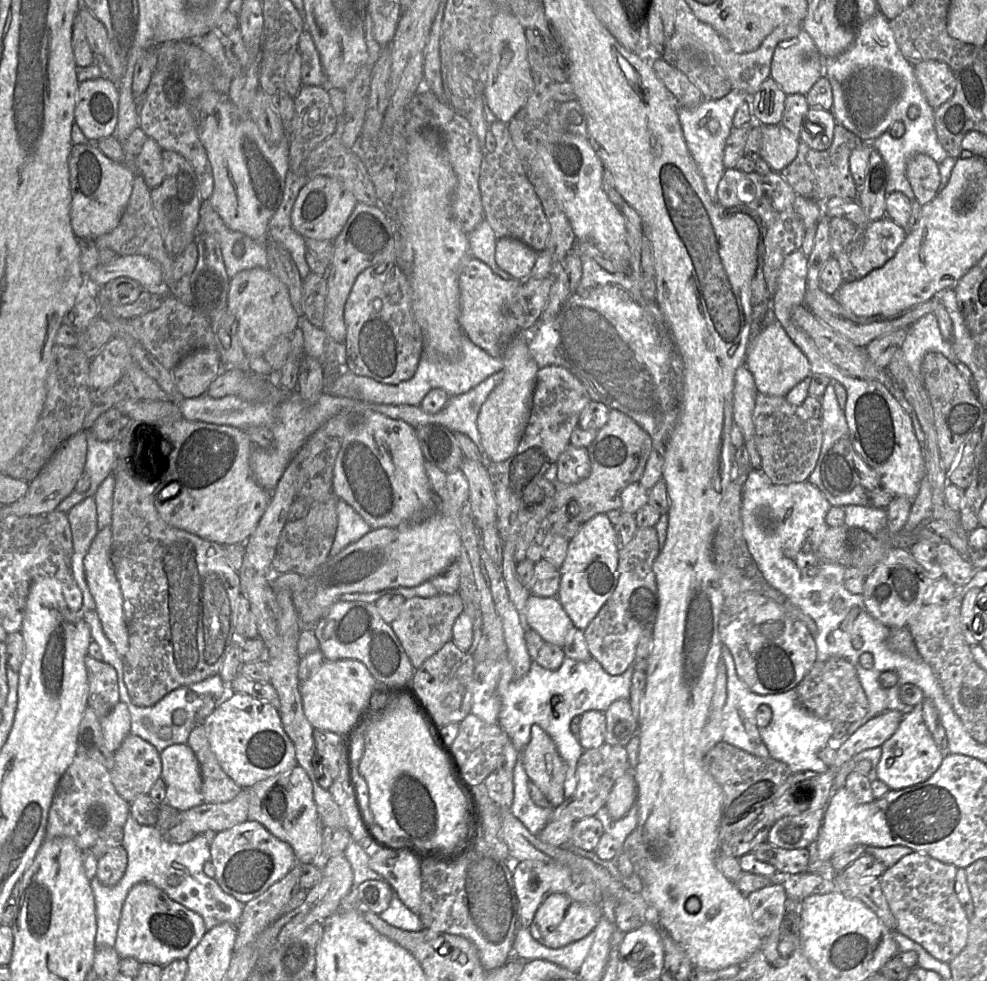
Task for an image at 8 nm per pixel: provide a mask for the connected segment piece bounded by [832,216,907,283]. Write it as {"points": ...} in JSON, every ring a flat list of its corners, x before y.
{"points":[[889,217,870,222,863,232,858,232,850,245,834,257,840,266,843,281,846,283,862,279,871,271,883,267,896,254,898,248,902,245,907,232,905,228,900,227]]}

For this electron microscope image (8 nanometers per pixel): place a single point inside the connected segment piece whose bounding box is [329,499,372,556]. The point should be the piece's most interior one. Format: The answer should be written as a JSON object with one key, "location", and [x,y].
{"location":[351,526]}

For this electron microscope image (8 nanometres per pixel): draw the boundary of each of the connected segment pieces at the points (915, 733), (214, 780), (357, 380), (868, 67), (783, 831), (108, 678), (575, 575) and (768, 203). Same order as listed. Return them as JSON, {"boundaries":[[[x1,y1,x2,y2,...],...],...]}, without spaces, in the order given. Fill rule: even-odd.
{"boundaries":[[[921,704,903,715,899,727,881,748,876,775,890,790,901,790,925,782,937,771,945,757,925,724]],[[203,722,191,731,187,745,199,763,204,802,224,803,235,798,243,788,222,770,210,748]],[[463,334,461,352,457,360,441,358,431,348,424,346,417,370,409,380,398,384,384,384,369,377,356,375,346,367,336,378,325,377,325,392,374,404,420,406,425,395,432,389,443,389,450,397,461,395,502,369,502,357,489,355]],[[878,11,864,22,846,51,832,58,824,58,824,75,832,87,832,112,837,124,870,145,885,162,889,171,887,195,897,191,906,195,910,202,914,201,915,195,906,176,908,159,922,153,940,164,948,153,938,141,934,129,935,109,928,104,916,80,913,65,902,56,889,20],[911,107,919,110,916,119,908,117],[898,121,905,125,905,133,901,138,893,138,889,130]],[[824,810,785,816,770,828,767,843,787,849,810,848,816,841,824,818]],[[90,655,85,657,88,673,88,706,101,720,120,701,117,672,113,666,97,661]],[[597,514,571,539,560,568,557,598,577,629,584,631,612,595,618,581,618,565,619,549,614,526,607,514]],[[738,168,726,169,723,177,721,178,718,188,717,188,717,204,723,208,730,207,747,207,744,208,742,213,750,215,754,220,759,215,762,225,764,227,764,233,762,237,760,236,759,230,759,242,758,246,763,249,763,264,765,279,767,287,771,292,771,307,772,307,772,297,775,294,777,278,779,276,781,267,784,263,785,258,796,250,800,250,806,233,803,221,799,214,794,210,793,203,797,194,793,188,783,179,780,173,776,171,771,171,767,175,760,175,756,171,751,173,746,173]]]}

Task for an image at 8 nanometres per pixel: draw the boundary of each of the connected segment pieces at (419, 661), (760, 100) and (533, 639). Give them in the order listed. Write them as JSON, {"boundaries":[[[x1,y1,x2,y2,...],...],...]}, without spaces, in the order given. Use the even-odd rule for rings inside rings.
{"boundaries":[[[439,593,429,598,414,597,404,602,391,627,416,670,446,643,452,641,453,625,463,611,463,600,459,593]],[[771,77,750,97,754,123,777,125,782,122,787,95]],[[531,628,525,630,525,641,528,653,533,662,548,670,557,670,563,663,563,648,546,642]]]}

